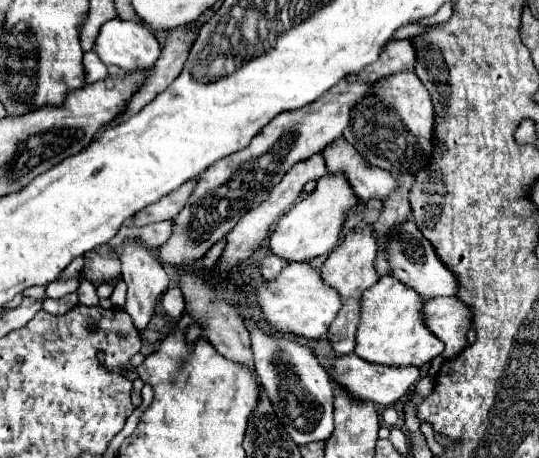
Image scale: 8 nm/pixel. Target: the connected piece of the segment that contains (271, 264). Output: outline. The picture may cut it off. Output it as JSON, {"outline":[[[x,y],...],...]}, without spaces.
{"outline":[[[266,255],[266,257],[260,259],[258,269],[260,269],[262,279],[274,279],[282,271],[282,267],[286,267],[286,265],[288,265],[288,261],[282,261],[282,259],[274,257],[274,255]]]}

